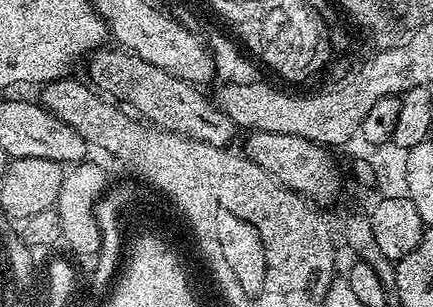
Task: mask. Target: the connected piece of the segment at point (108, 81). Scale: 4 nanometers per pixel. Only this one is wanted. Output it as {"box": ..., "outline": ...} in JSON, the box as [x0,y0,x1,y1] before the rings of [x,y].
{"box":[88,49,236,147],"outline":[[[99,49],[88,59],[91,79],[89,82],[99,92],[121,101],[127,108],[137,112],[145,122],[159,127],[162,131],[183,135],[186,139],[195,139],[213,147],[230,145],[229,142],[236,134],[234,122],[218,108],[217,102],[211,96],[209,99],[208,96],[201,95],[193,82],[157,68],[156,65],[149,64],[128,50],[106,50]]]}

